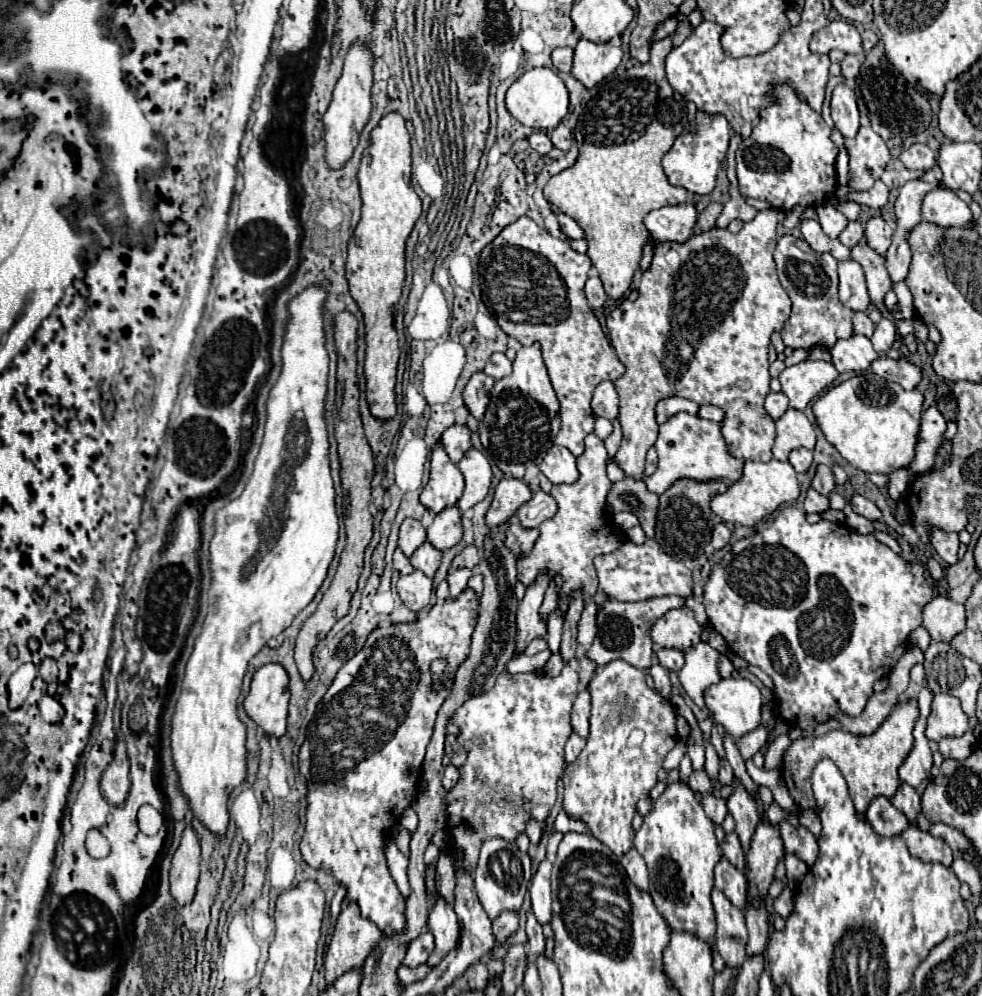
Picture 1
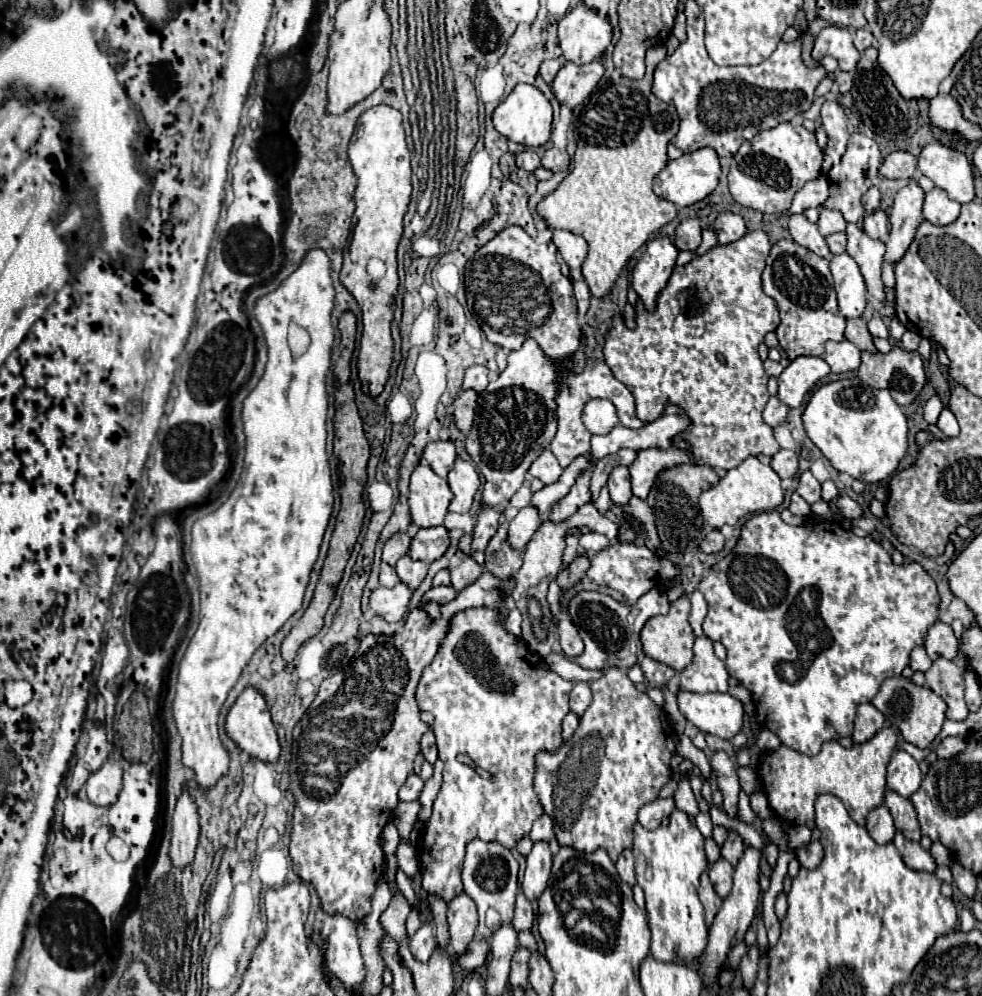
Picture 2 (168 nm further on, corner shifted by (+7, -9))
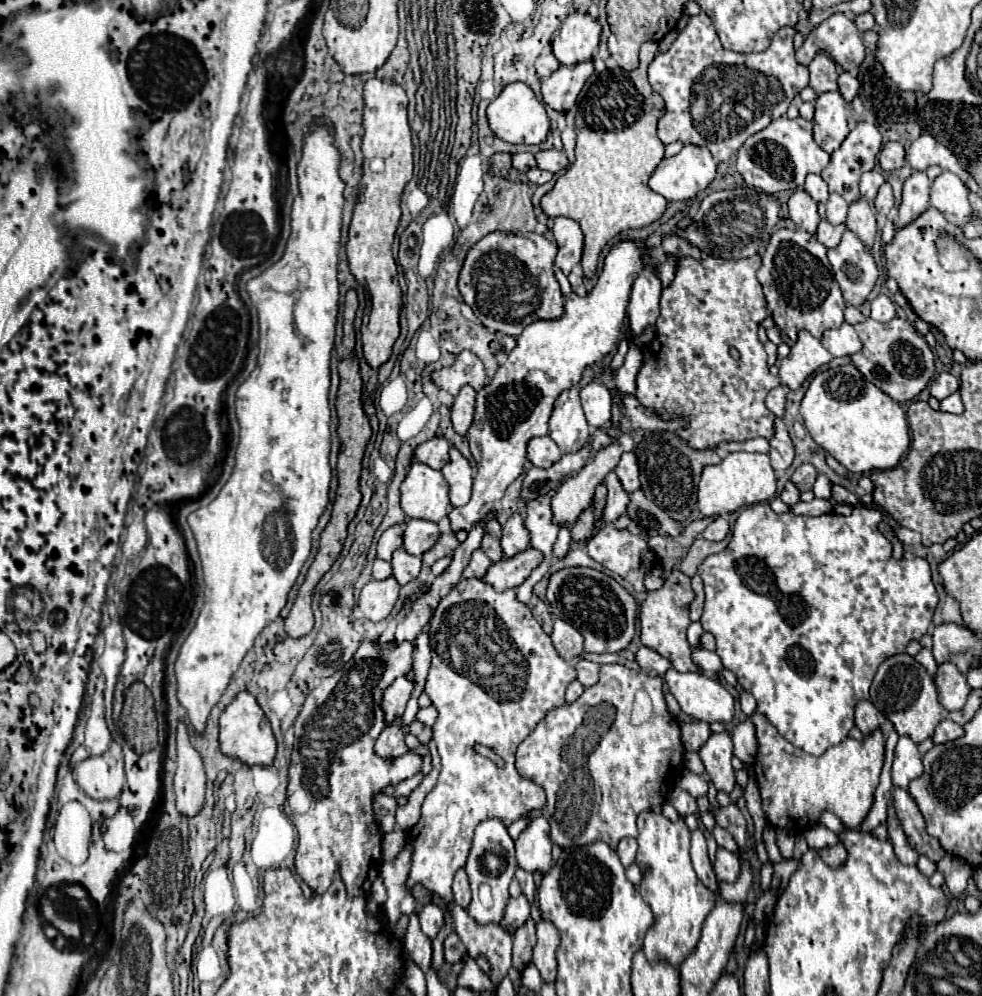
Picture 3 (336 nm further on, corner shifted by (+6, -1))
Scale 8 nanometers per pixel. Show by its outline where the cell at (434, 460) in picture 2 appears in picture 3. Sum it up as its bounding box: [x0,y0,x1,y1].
[414,437,450,469]

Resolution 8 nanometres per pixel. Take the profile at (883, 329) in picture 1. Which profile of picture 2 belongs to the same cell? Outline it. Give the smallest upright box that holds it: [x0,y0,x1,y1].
[867,315,889,339]

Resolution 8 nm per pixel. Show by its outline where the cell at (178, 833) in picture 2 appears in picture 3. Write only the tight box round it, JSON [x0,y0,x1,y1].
[174,725,206,819]

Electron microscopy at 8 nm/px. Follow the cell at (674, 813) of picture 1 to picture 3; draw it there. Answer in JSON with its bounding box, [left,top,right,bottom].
[636,811,716,967]

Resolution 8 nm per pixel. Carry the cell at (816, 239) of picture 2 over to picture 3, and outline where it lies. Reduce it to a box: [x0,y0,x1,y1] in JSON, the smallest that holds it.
[788,191,820,235]

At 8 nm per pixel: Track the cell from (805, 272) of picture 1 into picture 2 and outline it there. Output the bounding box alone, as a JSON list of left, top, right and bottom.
[761,241,845,361]

